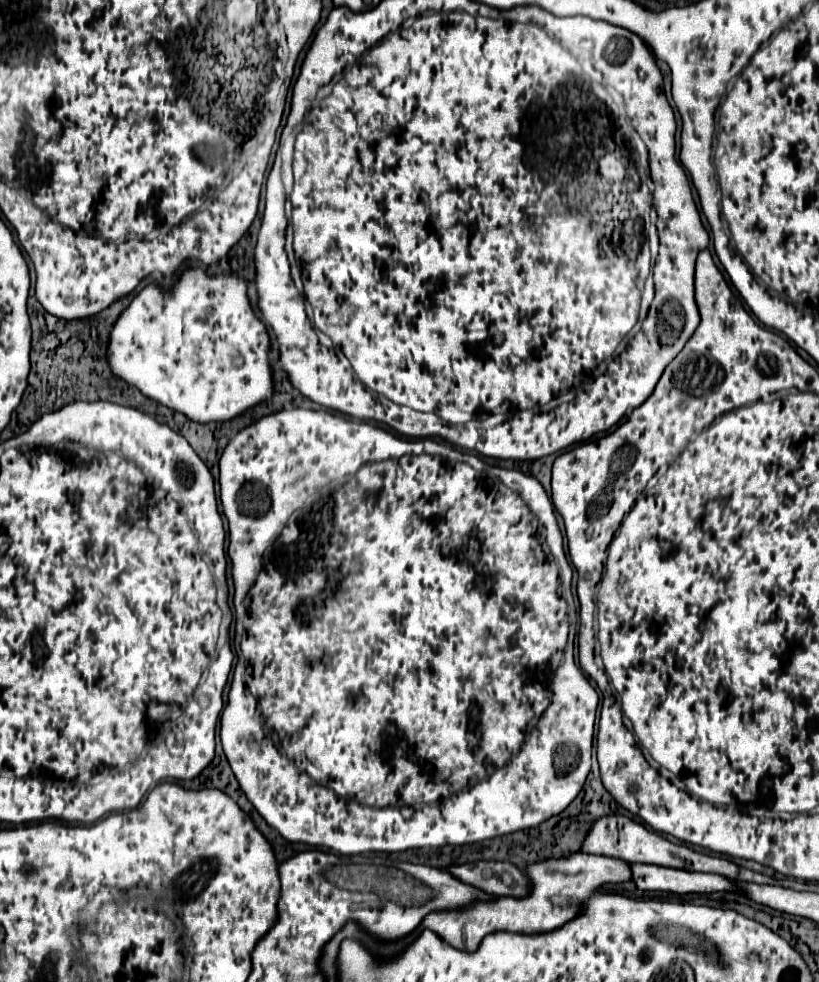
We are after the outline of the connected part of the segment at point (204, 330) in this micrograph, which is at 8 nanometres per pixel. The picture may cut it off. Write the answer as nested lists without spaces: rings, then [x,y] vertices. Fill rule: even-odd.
[[[185,270],[181,280],[175,284],[175,288],[171,290],[161,290],[157,284],[149,284],[145,286],[129,304],[129,308],[121,314],[121,318],[117,320],[117,324],[111,330],[111,342],[109,342],[109,366],[113,370],[115,376],[123,378],[127,384],[137,386],[145,396],[157,400],[163,406],[169,406],[177,412],[183,412],[187,418],[197,420],[197,422],[221,422],[221,420],[229,420],[235,418],[237,414],[243,414],[247,408],[271,398],[273,394],[273,384],[271,384],[271,368],[269,368],[269,334],[263,326],[263,322],[255,316],[255,312],[249,306],[249,298],[247,298],[247,286],[245,280],[237,274],[223,274],[223,276],[205,276],[203,270]],[[235,358],[241,358],[243,364],[235,364]]]

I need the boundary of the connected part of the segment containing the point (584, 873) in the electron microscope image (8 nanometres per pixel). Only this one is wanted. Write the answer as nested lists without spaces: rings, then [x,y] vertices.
[[[577,852],[569,858],[561,860],[545,860],[537,864],[529,864],[523,872],[531,880],[531,894],[521,900],[513,898],[495,898],[493,902],[477,902],[461,912],[435,912],[429,914],[419,928],[435,932],[441,940],[445,940],[455,950],[475,952],[481,940],[493,932],[515,932],[515,934],[545,934],[553,932],[583,910],[587,898],[601,888],[603,884],[619,884],[629,882],[633,878],[631,864],[611,856],[595,856]]]

